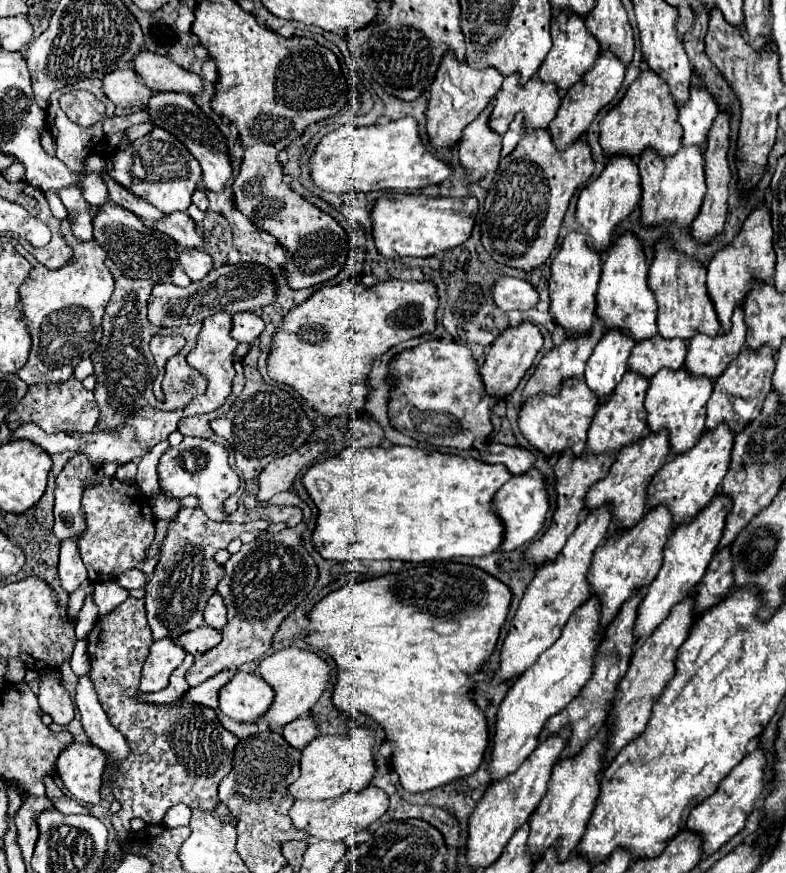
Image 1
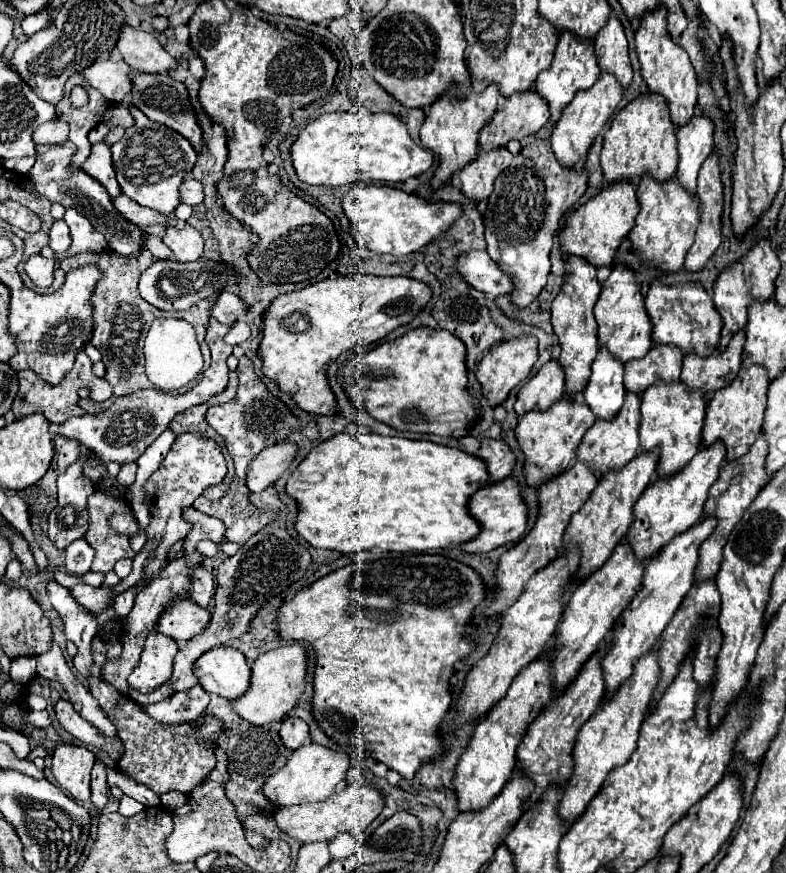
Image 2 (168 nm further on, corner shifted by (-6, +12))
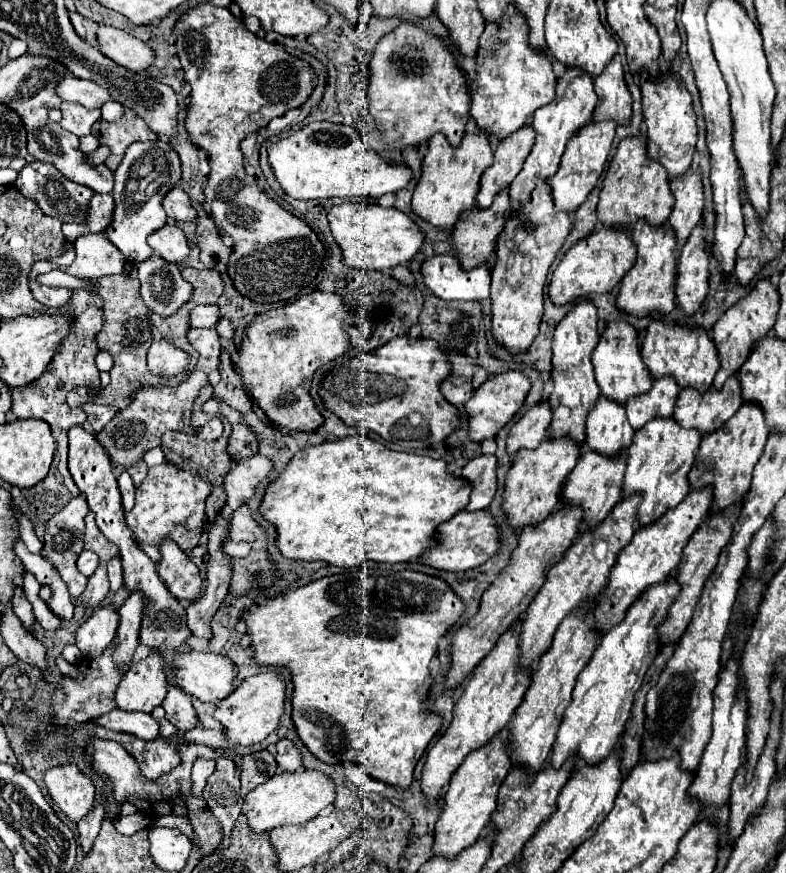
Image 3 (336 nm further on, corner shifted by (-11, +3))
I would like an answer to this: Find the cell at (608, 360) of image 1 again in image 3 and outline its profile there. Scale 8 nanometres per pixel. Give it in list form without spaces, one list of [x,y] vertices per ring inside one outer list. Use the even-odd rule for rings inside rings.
[[[600,397],[586,419],[586,445],[604,455],[616,455],[630,447],[634,429],[628,425],[622,405]]]

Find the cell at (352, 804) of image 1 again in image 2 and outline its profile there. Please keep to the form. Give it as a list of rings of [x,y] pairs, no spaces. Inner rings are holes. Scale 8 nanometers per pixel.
[[[349,784],[345,790],[335,792],[327,800],[281,808],[279,814],[275,814],[275,820],[283,832],[297,838],[301,844],[307,844],[313,840],[333,840],[339,832],[359,834],[381,814],[383,808],[385,808],[385,798],[377,788]]]

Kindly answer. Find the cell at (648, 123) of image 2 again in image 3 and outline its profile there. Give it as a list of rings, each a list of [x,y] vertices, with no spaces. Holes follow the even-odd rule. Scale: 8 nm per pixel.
[[[626,137],[620,141],[616,155],[604,175],[600,201],[598,201],[598,221],[608,229],[628,229],[632,231],[636,221],[644,219],[652,227],[660,227],[668,221],[672,213],[674,197],[670,193],[668,173],[660,163],[652,163],[646,155],[646,137]]]

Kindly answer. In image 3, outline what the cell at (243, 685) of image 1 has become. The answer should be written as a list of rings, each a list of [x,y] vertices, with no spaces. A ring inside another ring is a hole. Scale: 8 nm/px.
[[[188,651],[188,653],[176,653],[172,659],[174,665],[174,677],[176,677],[176,685],[180,689],[184,689],[188,695],[200,699],[200,701],[210,701],[210,703],[218,703],[224,697],[228,697],[232,693],[232,681],[236,677],[236,667],[234,663],[224,657],[224,655],[216,655],[216,653],[200,653],[200,651]]]

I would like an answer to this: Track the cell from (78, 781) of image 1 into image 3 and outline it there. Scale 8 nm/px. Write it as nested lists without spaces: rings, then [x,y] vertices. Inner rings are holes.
[[[60,765],[44,775],[48,797],[72,821],[78,823],[94,805],[94,785],[76,765]]]

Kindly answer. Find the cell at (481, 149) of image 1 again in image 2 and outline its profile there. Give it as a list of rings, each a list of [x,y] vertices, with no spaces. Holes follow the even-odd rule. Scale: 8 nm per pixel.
[[[479,148],[477,158],[471,160],[459,174],[463,194],[475,202],[489,198],[495,178],[511,164],[511,158],[513,154],[507,148],[495,148],[491,152],[483,152],[483,148]]]

